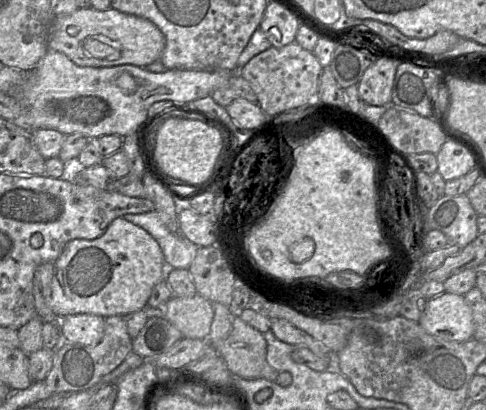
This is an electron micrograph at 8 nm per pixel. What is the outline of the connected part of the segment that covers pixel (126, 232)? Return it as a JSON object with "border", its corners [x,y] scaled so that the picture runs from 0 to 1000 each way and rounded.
{"border":[[[243,529],[206,578],[191,585],[150,583],[134,598],[111,639],[103,751],[121,778],[154,766],[193,766],[214,776],[255,771],[292,756],[302,744],[313,705],[342,683],[342,666],[344,649],[325,590],[294,556]]]}

